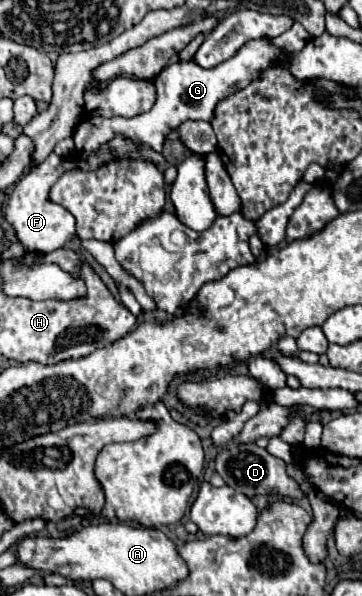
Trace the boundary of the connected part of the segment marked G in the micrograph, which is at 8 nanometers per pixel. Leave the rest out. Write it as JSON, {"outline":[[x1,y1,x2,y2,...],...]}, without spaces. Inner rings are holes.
{"outline":[[256,39,246,43,232,59,220,63,214,69,202,69,194,61,188,61,188,63,176,61,164,67,162,73,154,79,158,99,148,113,136,115,134,119,102,119,98,115,84,119,74,131,76,153,80,159,88,159,92,153,98,153,100,147,110,143,114,137,130,139,136,147,148,147,160,153,168,131,176,129,186,119,210,121,218,101,222,101,232,91,238,91,238,87,246,87,246,83,250,83,266,67,270,67,274,59,286,59,286,55,282,55,282,51,278,51,268,39]]}

